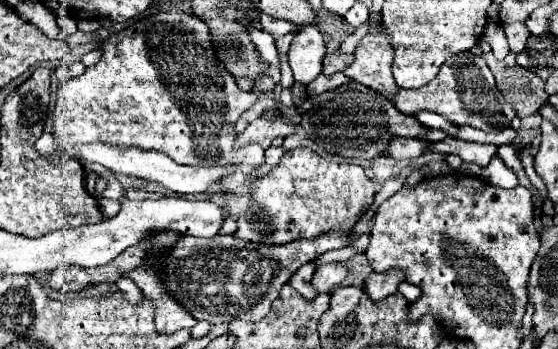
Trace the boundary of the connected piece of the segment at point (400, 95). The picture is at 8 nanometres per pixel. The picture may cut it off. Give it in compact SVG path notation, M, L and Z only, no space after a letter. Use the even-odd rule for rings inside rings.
M460 52L448 58L444 66L440 68L438 76L418 90L398 88L392 94L392 102L404 114L410 114L410 116L414 116L418 110L428 110L428 112L436 112L444 116L452 124L460 124L460 126L468 124L486 132L510 128L510 122L516 116L512 106L500 96L494 76L490 68L486 66L486 62L478 54L472 54L472 52Z

